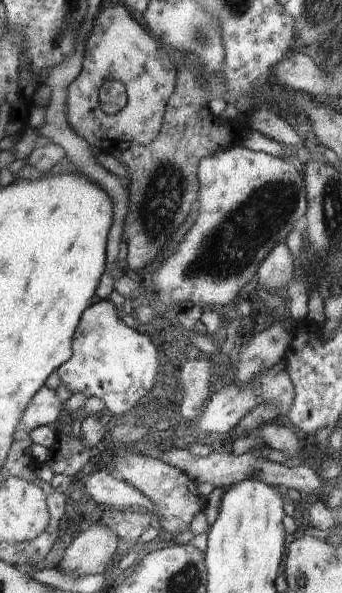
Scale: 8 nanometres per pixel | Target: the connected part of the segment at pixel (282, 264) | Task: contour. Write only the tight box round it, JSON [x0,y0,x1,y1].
[258,243,294,292]

